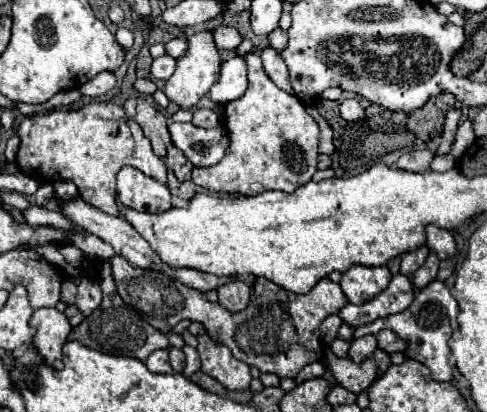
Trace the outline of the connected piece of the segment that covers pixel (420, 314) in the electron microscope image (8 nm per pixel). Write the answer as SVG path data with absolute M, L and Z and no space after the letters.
M434 279L432 283L428 283L424 289L420 289L416 293L412 305L406 307L402 313L388 315L388 317L372 321L368 325L356 327L354 329L354 339L370 335L370 333L378 333L380 329L390 329L402 341L406 341L406 351L404 351L406 357L424 363L430 369L434 381L450 381L452 379L452 367L450 367L450 347L448 347L448 341L450 341L450 335L452 335L452 329L450 329L450 319L446 315L450 299L452 299L452 295L450 295L448 287L442 281Z

